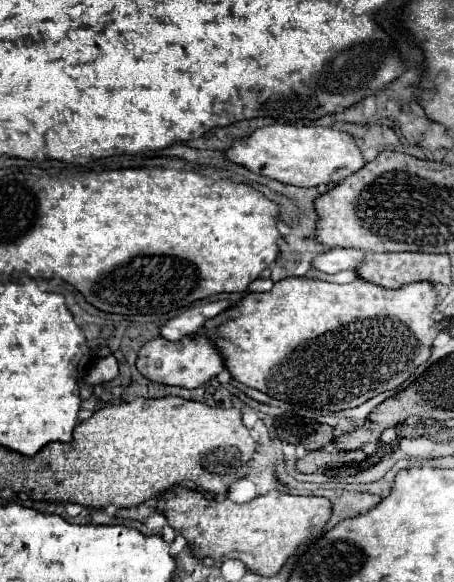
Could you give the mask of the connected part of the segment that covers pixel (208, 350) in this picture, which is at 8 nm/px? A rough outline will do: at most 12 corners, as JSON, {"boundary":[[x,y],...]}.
{"boundary":[[201,334],[155,338],[137,370],[157,384],[199,388],[225,370]]}

